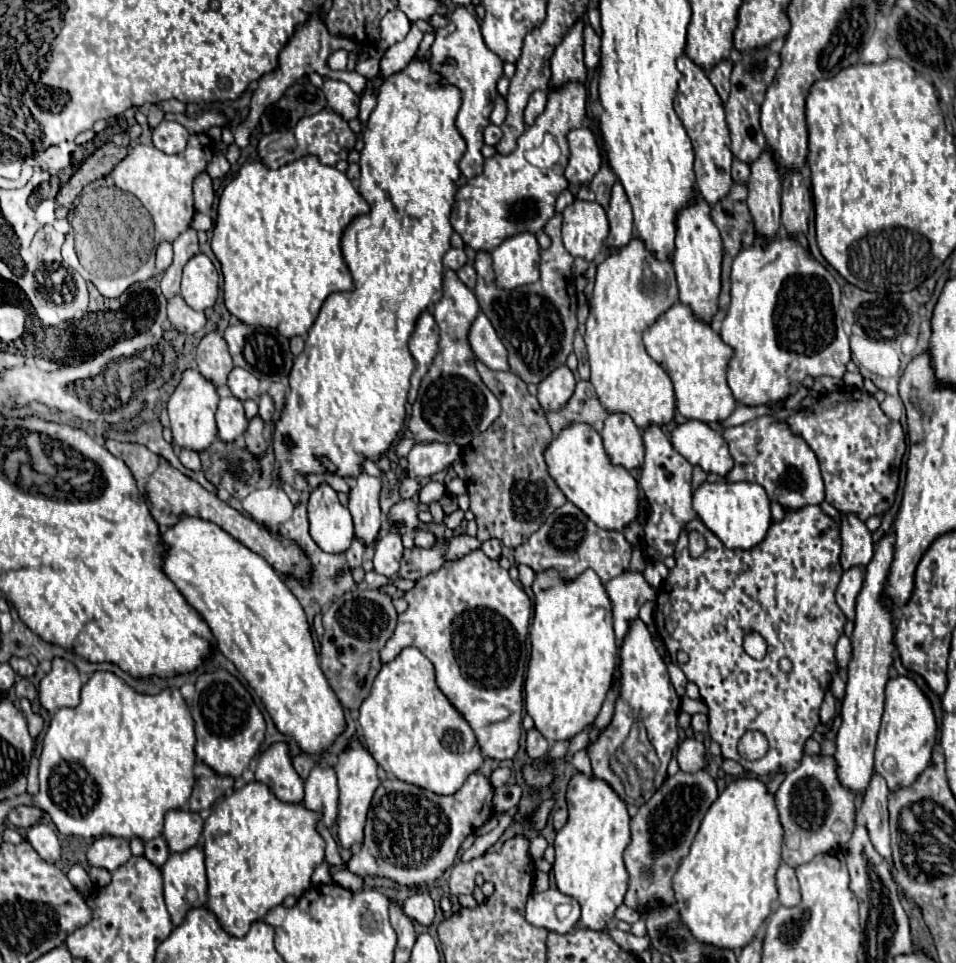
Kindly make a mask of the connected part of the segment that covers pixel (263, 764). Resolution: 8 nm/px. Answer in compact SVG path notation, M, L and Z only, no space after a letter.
M275 742L257 758L255 780L265 782L283 802L303 800L303 780L295 772L289 758L289 744Z

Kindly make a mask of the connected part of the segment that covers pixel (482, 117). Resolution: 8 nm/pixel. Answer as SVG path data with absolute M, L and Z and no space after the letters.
M457 8L451 14L451 22L445 28L431 28L431 25L423 20L418 20L416 26L422 32L435 32L435 42L431 46L431 58L433 66L441 66L445 58L453 58L457 64L455 66L441 66L441 74L445 74L445 82L453 82L461 90L461 110L457 114L457 128L461 136L467 142L467 150L459 162L459 170L463 176L473 178L481 174L483 170L483 156L481 156L481 146L483 146L483 130L485 126L491 124L489 116L495 106L495 96L497 96L497 80L503 76L503 60L491 52L481 36L479 22L473 14L469 14L465 8Z

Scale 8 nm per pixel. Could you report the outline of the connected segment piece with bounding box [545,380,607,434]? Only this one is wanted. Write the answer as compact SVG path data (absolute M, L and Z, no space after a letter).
M579 380L573 396L567 400L567 404L557 412L545 414L547 424L551 426L553 434L557 434L561 428L565 428L569 422L587 422L595 430L601 430L603 420L607 418L605 408L601 406L593 384L589 380Z

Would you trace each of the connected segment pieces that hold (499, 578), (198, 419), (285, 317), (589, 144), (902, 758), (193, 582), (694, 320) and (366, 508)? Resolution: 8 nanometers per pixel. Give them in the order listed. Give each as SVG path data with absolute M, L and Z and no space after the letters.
M473 550L467 556L459 558L459 560L447 560L445 566L441 566L437 572L421 578L415 582L415 586L411 590L407 590L403 594L403 598L407 600L407 610L399 616L397 628L393 632L393 636L387 640L385 648L383 648L383 664L391 662L403 648L407 646L415 646L419 648L435 666L437 672L437 684L441 688L441 692L453 702L453 706L465 716L465 720L473 726L473 732L477 736L477 742L481 746L481 752L489 758L497 758L497 760L511 760L515 756L515 752L519 750L519 736L521 736L521 714L523 714L523 680L525 680L525 668L527 668L527 634L529 634L529 620L531 620L531 600L529 596L523 592L521 586L517 586L505 568L499 566L497 560L491 560L489 556L485 556L481 550Z
M185 370L181 374L181 382L175 388L175 392L169 398L169 418L171 418L171 430L173 430L173 440L179 446L191 448L195 452L205 450L213 438L217 438L217 426L215 426L215 412L219 404L219 394L215 382L205 378L199 370Z
M307 154L303 158L297 158L277 170L269 170L269 166L265 166L259 158L249 158L239 174L225 186L221 198L219 198L219 206L217 206L217 220L215 220L215 228L213 228L213 238L211 238L211 250L215 254L215 258L221 262L221 272L223 272L223 296L225 296L225 306L227 310L237 316L241 322L249 322L249 324L255 324L255 326L269 326L269 328L275 328L275 330L281 330L281 334L285 334L287 338L293 338L293 336L307 336L307 330L311 328L311 324L315 322L317 314L319 314L319 308L321 304L325 302L325 298L335 292L335 290L353 290L353 278L349 274L349 268L347 264L343 262L343 256L341 256L341 236L343 236L343 230L347 228L347 224L361 216L361 214L367 214L369 212L369 204L365 202L365 198L353 188L351 180L339 172L337 168L333 166L327 166L327 164L321 164L317 160L317 156L313 154Z
M587 126L569 132L569 150L571 154L565 168L565 178L573 186L587 186L603 164L593 132Z
M895 676L885 688L885 712L881 718L881 728L875 746L875 770L887 780L889 790L899 790L911 786L925 770L931 758L937 734L937 722L929 698L907 676Z
M181 516L177 524L161 532L161 542L167 546L163 552L163 572L207 622L217 648L237 666L249 686L263 700L277 730L293 736L303 752L321 754L321 746L333 742L333 738L345 728L343 708L319 668L305 612L281 576L259 554L251 552L217 524L203 518Z
M675 304L643 334L647 354L663 366L675 386L677 410L685 418L701 422L723 422L737 408L737 400L727 384L725 372L733 358L733 348L721 340L709 322L697 318L689 306Z
M359 474L355 486L349 492L347 508L355 522L355 536L361 538L367 546L373 546L383 526L379 492L381 492L381 480L369 474Z

